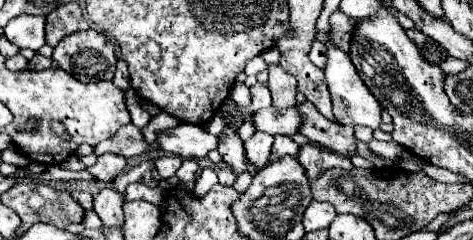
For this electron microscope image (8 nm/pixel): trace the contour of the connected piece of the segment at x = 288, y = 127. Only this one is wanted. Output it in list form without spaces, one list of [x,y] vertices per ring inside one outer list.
[[[297,90],[296,104],[290,108],[266,108],[266,110],[258,110],[252,118],[252,122],[256,124],[258,130],[266,132],[266,134],[286,134],[286,136],[294,136],[296,132],[300,132],[300,124],[302,124],[302,114],[298,112],[298,106],[306,102],[305,96]]]

